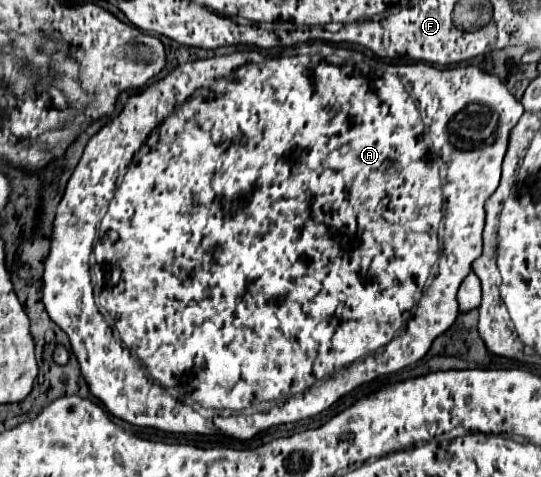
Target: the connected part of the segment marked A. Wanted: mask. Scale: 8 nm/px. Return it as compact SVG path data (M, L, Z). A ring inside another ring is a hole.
M310 43L310 45L304 45L304 47L310 49L310 51L314 51L314 53L308 53L306 51L306 55L300 53L300 55L280 55L280 57L268 57L268 59L265 59L263 52L251 50L235 52L232 55L215 55L208 59L200 59L200 61L190 61L190 63L178 65L164 79L158 79L150 87L142 89L140 93L130 95L128 101L124 103L122 111L110 123L106 123L96 135L92 135L92 139L88 141L88 145L84 149L84 155L82 155L78 167L74 169L74 173L72 173L72 177L70 177L70 181L66 185L64 197L62 197L62 201L58 205L58 211L56 211L54 235L52 235L52 249L50 249L50 255L46 259L46 267L44 267L44 305L46 305L46 311L48 311L50 319L68 335L72 353L76 355L76 361L80 365L82 379L86 381L90 393L96 399L100 399L104 403L104 407L114 417L118 417L122 421L128 421L132 425L154 427L154 429L160 429L160 431L166 431L166 433L184 433L184 435L186 433L200 433L200 435L222 433L222 435L228 435L228 437L236 437L240 441L248 441L254 435L258 435L260 431L266 431L266 429L270 429L274 425L296 423L296 421L314 417L314 415L322 413L324 409L328 409L332 403L336 403L340 397L344 397L350 391L354 391L356 387L360 387L364 383L370 383L370 381L374 381L378 377L392 375L392 373L396 373L396 371L400 371L400 369L404 369L404 367L420 361L428 353L432 341L438 335L442 335L444 331L448 331L452 327L452 323L456 321L456 317L458 317L456 293L458 293L458 287L464 281L464 277L470 273L472 261L482 255L482 229L484 229L484 217L486 217L486 213L484 213L484 201L498 187L498 181L500 181L500 165L502 165L502 159L504 159L506 149L508 149L510 131L512 131L512 127L518 123L518 119L524 113L522 103L508 91L508 87L496 75L490 75L490 73L486 73L486 71L482 71L478 67L472 67L472 65L447 69L423 62L415 62L408 65L390 65L390 63L384 63L382 59L378 59L372 51L348 51L348 53L340 53L338 55L338 47L330 47L326 43ZM470 103L482 103L482 105L488 105L488 107L496 107L496 111L500 111L500 123L502 125L498 125L496 139L490 145L474 145L472 141L468 141L468 143L462 145L462 139L460 139L462 133L458 133L458 123L454 125L454 119L456 119L456 111L462 111ZM90 253L94 255L94 261L92 261L92 279L90 279ZM436 263L438 263L438 273L432 279L432 283L426 285L426 281L428 281L428 277L432 273L432 267ZM260 403L270 403L270 409L268 411L256 411L256 409L252 409L254 405L260 405ZM222 411L232 411L232 415L224 417Z

